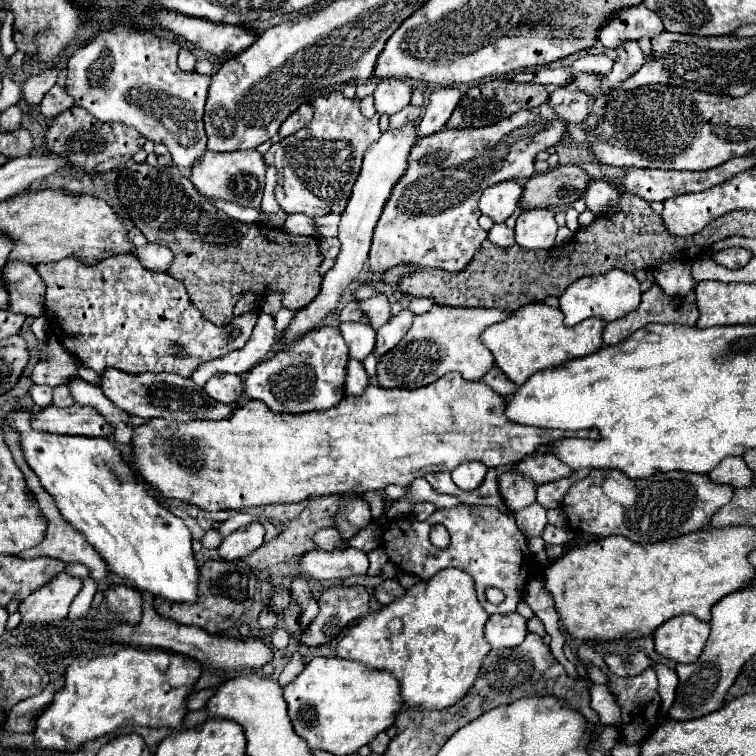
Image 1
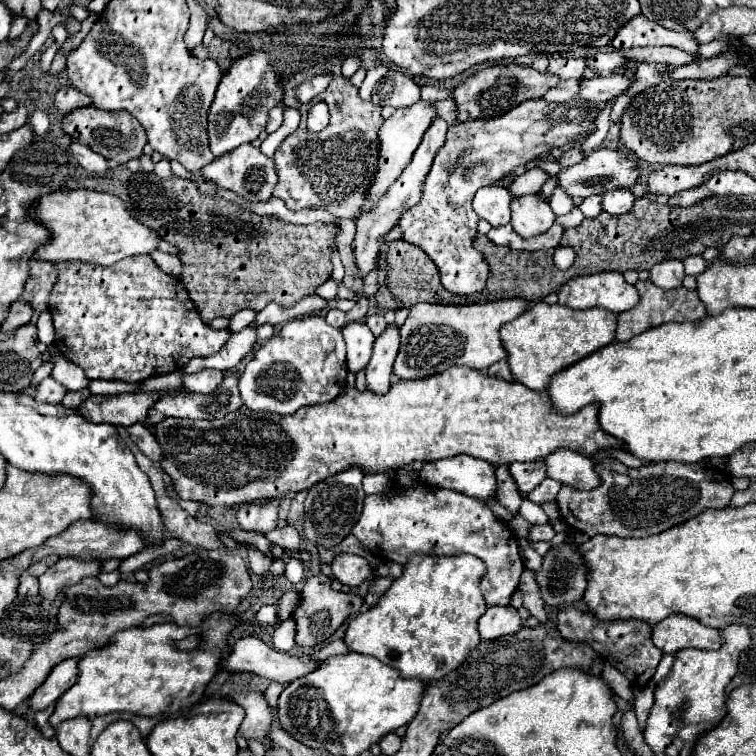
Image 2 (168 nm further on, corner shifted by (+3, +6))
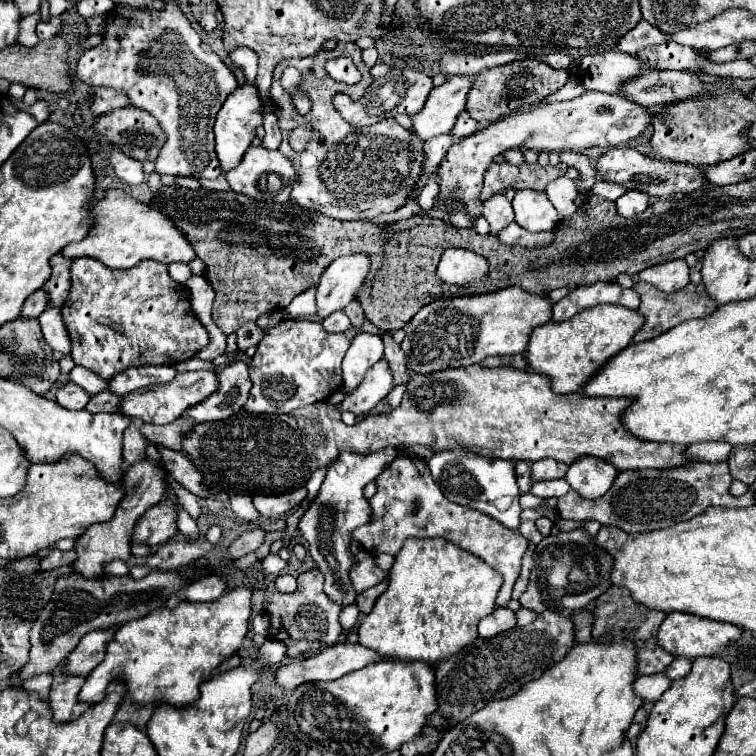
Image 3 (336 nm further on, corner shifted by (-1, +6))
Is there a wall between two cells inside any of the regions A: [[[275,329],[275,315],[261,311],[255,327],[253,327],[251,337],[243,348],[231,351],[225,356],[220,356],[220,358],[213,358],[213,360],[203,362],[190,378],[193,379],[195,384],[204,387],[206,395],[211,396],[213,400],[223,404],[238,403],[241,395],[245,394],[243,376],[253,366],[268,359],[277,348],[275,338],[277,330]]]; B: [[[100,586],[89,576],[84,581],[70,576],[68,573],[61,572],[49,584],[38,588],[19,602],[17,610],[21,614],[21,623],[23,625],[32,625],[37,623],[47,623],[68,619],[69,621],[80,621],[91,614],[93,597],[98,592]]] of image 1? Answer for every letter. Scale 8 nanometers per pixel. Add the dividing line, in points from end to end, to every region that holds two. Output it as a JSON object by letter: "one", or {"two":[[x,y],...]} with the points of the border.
{"A":{"two":[[242,376],[228,372],[220,373],[213,376],[204,386]]},"B":{"two":[[82,581],[81,589],[70,603],[67,618]]}}

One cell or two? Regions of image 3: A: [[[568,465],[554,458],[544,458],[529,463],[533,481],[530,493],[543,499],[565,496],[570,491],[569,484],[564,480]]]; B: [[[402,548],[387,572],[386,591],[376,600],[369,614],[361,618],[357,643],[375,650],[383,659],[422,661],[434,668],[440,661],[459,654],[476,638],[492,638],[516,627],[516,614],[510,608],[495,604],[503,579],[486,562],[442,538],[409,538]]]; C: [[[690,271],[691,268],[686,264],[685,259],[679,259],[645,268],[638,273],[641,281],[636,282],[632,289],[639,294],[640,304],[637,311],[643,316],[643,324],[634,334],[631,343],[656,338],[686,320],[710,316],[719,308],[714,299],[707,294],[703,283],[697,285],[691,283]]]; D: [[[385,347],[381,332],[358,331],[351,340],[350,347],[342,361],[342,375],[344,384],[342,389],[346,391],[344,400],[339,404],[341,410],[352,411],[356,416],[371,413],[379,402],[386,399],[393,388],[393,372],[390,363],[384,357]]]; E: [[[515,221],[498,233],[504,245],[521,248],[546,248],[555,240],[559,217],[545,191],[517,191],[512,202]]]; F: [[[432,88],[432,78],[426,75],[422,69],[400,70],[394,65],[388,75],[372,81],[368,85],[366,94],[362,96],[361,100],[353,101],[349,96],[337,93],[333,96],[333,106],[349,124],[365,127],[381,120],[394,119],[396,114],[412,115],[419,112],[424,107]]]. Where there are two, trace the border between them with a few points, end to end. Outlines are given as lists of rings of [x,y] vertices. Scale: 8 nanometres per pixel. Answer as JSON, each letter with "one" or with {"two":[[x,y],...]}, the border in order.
{"A":{"two":[[563,478],[558,477],[533,482]]},"B":{"two":[[496,607],[478,622],[477,634],[479,636]]},"C":{"two":[[640,281],[651,283],[667,292],[676,291],[690,283]]},"D":{"two":[[383,357],[365,372],[362,381],[357,387],[347,393]]},"E":{"two":[[515,220],[523,229],[532,232],[554,229]]},"F":"one"}

